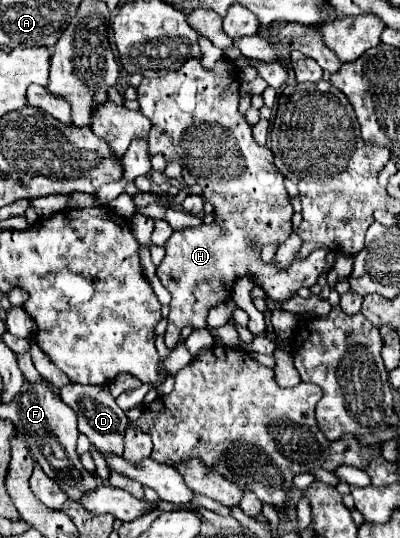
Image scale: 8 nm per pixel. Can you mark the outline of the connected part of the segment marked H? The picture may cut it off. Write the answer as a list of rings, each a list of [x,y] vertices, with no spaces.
[[[192,58],[180,70],[168,72],[164,78],[144,78],[142,84],[138,86],[140,110],[152,122],[152,130],[148,134],[150,154],[162,152],[166,162],[180,162],[182,166],[196,168],[196,160],[204,160],[208,152],[216,152],[216,148],[220,148],[220,152],[224,152],[224,148],[236,148],[236,156],[240,156],[240,164],[244,164],[244,168],[240,168],[236,176],[200,176],[206,178],[202,198],[204,202],[216,206],[216,222],[210,226],[184,230],[182,234],[174,232],[174,236],[170,236],[170,240],[166,242],[166,256],[162,260],[162,266],[156,268],[156,276],[172,294],[168,330],[164,334],[168,350],[176,348],[182,328],[186,326],[204,328],[210,308],[226,302],[232,296],[232,288],[240,278],[250,278],[254,286],[262,288],[272,302],[284,302],[290,296],[294,296],[298,288],[314,286],[318,274],[326,266],[324,256],[328,250],[314,250],[306,258],[294,258],[292,264],[286,268],[278,268],[276,260],[270,262],[262,260],[262,248],[272,244],[272,204],[284,204],[284,200],[290,200],[290,196],[284,188],[284,176],[274,166],[272,150],[268,146],[256,144],[256,140],[252,138],[252,128],[246,124],[244,116],[238,114],[238,86],[240,86],[240,72],[234,64],[226,62],[224,58],[218,60],[214,70],[210,72],[202,68],[198,58]]]

